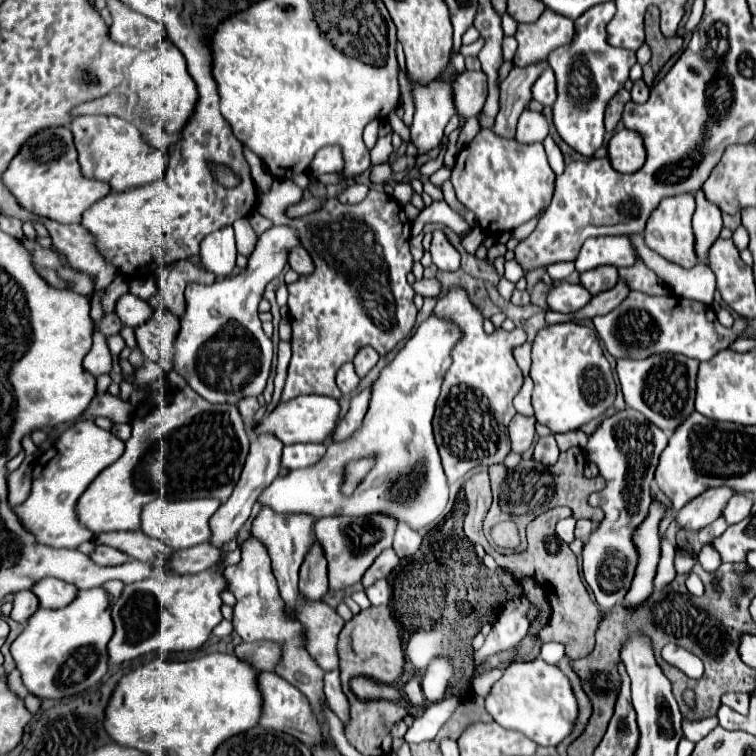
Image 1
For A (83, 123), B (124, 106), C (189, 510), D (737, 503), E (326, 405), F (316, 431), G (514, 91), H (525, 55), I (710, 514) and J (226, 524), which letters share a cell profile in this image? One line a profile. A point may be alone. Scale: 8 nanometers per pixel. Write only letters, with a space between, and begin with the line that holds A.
A
B
C
D
E F
G
H
I
J

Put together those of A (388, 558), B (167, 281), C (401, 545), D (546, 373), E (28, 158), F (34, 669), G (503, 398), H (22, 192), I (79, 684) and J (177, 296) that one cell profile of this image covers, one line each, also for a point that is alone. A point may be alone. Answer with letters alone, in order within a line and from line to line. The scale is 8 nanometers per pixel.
A
B J
C
D
E H
F I
G

